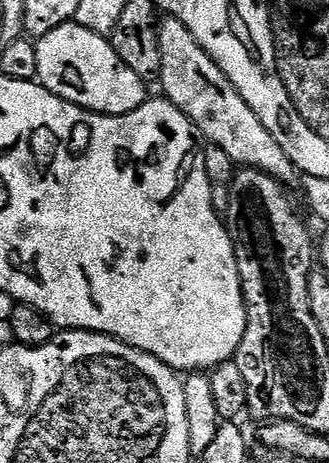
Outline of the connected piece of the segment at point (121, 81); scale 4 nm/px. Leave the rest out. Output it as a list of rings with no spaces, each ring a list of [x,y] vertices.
[[[71,23],[64,27],[56,27],[56,31],[48,31],[48,35],[37,38],[36,44],[37,80],[61,101],[79,105],[80,108],[88,109],[92,113],[107,113],[110,117],[119,117],[136,111],[147,101],[147,82],[140,75],[136,75],[136,71],[132,71],[132,67],[128,67],[128,63],[124,63],[120,55],[116,55],[107,38]]]

